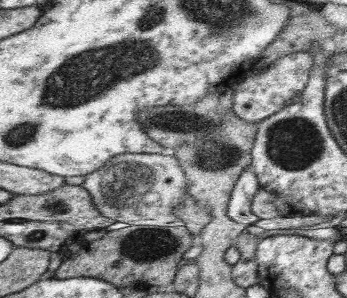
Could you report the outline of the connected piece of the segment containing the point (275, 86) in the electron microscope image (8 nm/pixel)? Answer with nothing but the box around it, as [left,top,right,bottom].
[232,52,314,123]

